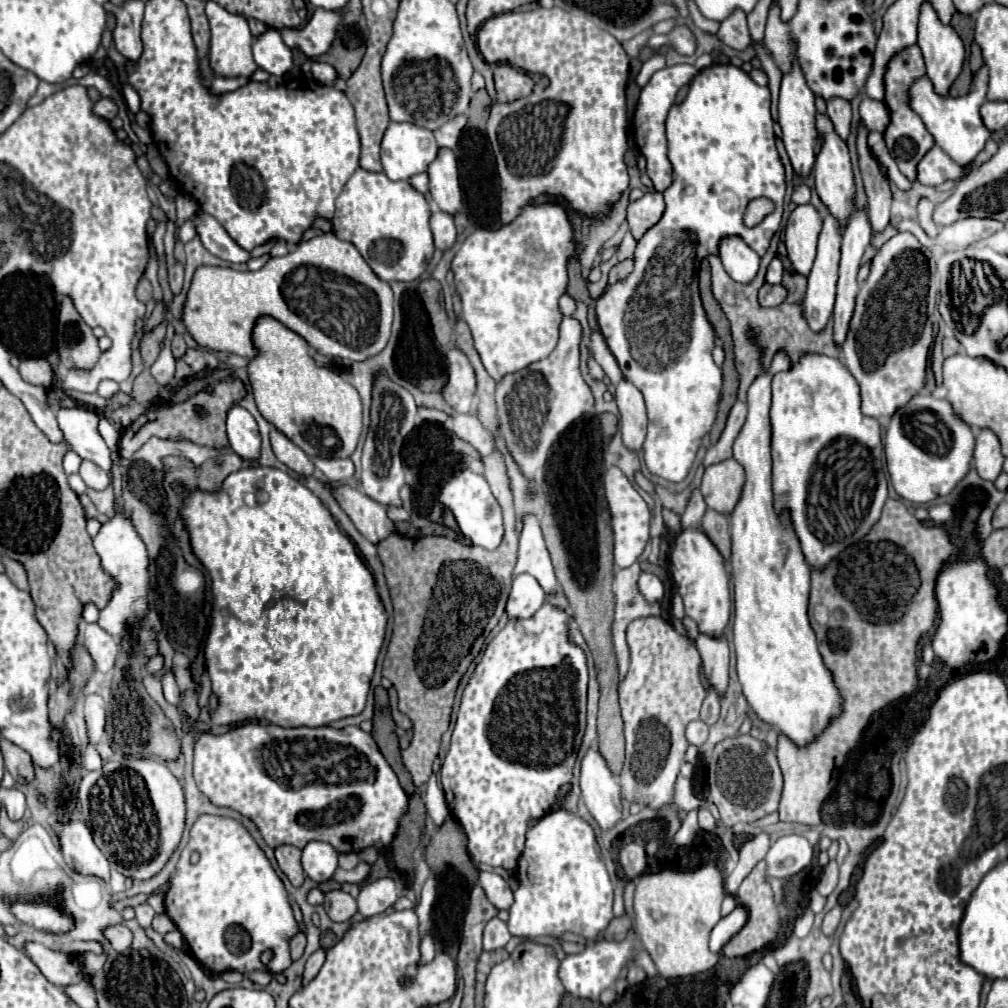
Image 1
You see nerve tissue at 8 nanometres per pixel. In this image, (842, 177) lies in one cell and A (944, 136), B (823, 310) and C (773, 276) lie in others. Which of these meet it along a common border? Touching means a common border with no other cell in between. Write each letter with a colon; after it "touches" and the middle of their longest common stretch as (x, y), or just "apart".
A: apart
B: touches (836, 218)
C: apart

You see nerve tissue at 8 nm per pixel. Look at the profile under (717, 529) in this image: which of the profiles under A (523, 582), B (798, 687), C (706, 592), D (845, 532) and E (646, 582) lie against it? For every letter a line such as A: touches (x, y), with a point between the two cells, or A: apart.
A: apart
B: touches (730, 538)
C: touches (713, 542)
D: apart
E: apart

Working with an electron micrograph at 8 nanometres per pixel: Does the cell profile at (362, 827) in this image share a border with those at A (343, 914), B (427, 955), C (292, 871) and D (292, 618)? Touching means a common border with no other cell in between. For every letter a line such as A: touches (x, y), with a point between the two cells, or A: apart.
A: apart
B: apart
C: touches (290, 844)
D: touches (279, 725)

